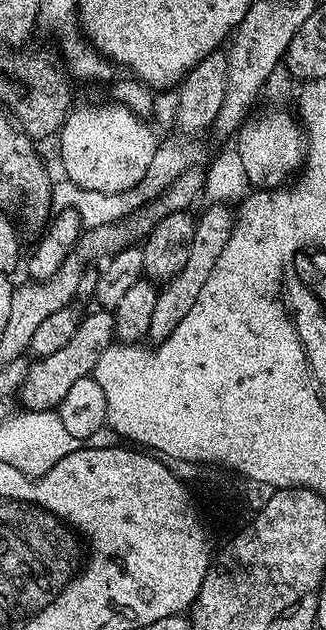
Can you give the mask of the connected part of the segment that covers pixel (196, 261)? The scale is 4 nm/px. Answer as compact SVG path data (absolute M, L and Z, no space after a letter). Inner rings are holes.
M211 203L208 206L195 222L193 247L189 247L189 259L185 267L181 267L181 271L177 271L174 279L166 282L159 290L157 308L153 311L153 323L149 323L149 337L150 340L153 339L152 342L158 343L173 335L177 323L181 323L181 319L189 315L189 307L197 303L197 295L201 295L201 287L205 287L213 267L217 267L217 259L221 259L221 251L225 251L225 243L229 241L229 235L235 226L236 210L227 203Z

